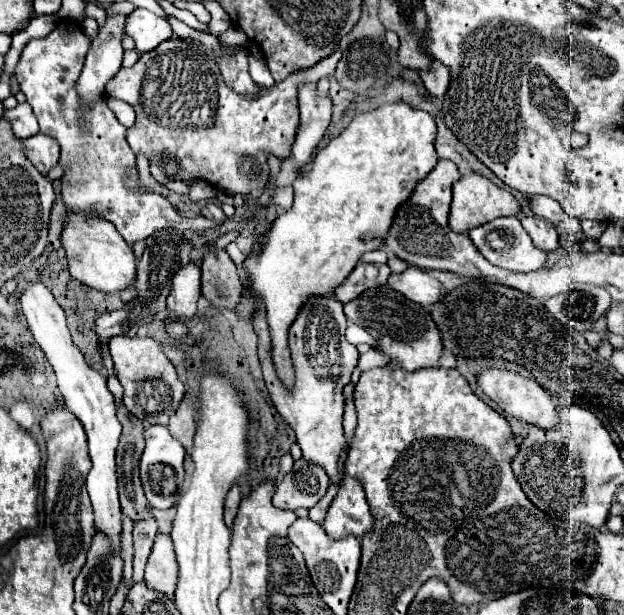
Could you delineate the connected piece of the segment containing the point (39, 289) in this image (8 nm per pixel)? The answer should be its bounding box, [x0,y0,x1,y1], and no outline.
[21,282,121,548]

